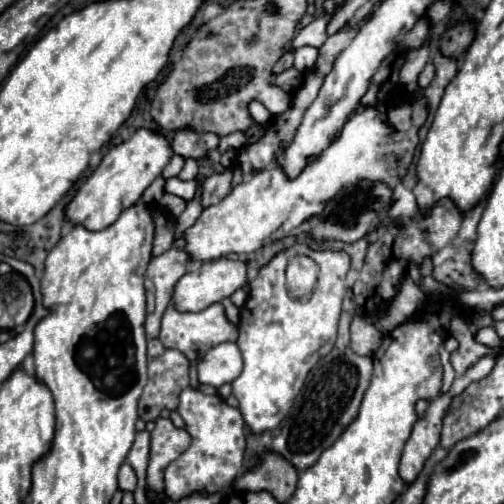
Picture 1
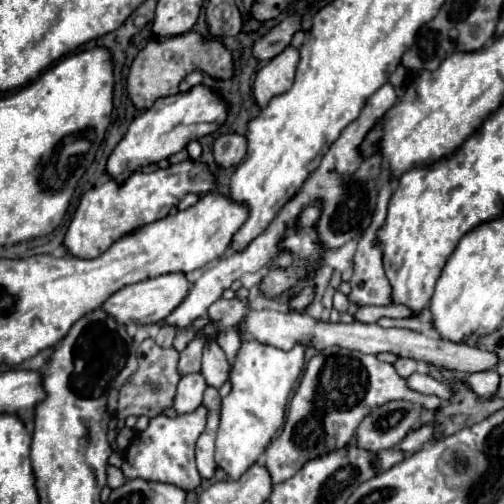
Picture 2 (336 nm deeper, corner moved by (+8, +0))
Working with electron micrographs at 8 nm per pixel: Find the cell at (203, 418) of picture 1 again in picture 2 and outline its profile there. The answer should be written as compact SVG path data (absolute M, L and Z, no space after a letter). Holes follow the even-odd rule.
M200 406L192 414L168 418L168 416L156 416L150 420L148 428L144 432L138 432L130 446L124 450L124 462L120 466L122 474L126 478L144 478L152 482L164 482L174 484L186 492L192 492L202 484L202 478L196 470L194 462L194 448L198 436L204 432L208 410Z

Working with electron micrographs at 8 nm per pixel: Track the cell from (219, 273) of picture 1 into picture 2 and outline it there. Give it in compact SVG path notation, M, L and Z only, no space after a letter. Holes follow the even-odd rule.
M164 274L160 278L148 278L136 284L130 284L122 290L118 290L116 294L112 294L104 304L102 310L106 314L110 314L118 324L156 324L160 322L160 318L166 318L178 304L180 298L184 298L184 294L188 292L188 280L184 278L184 274Z

